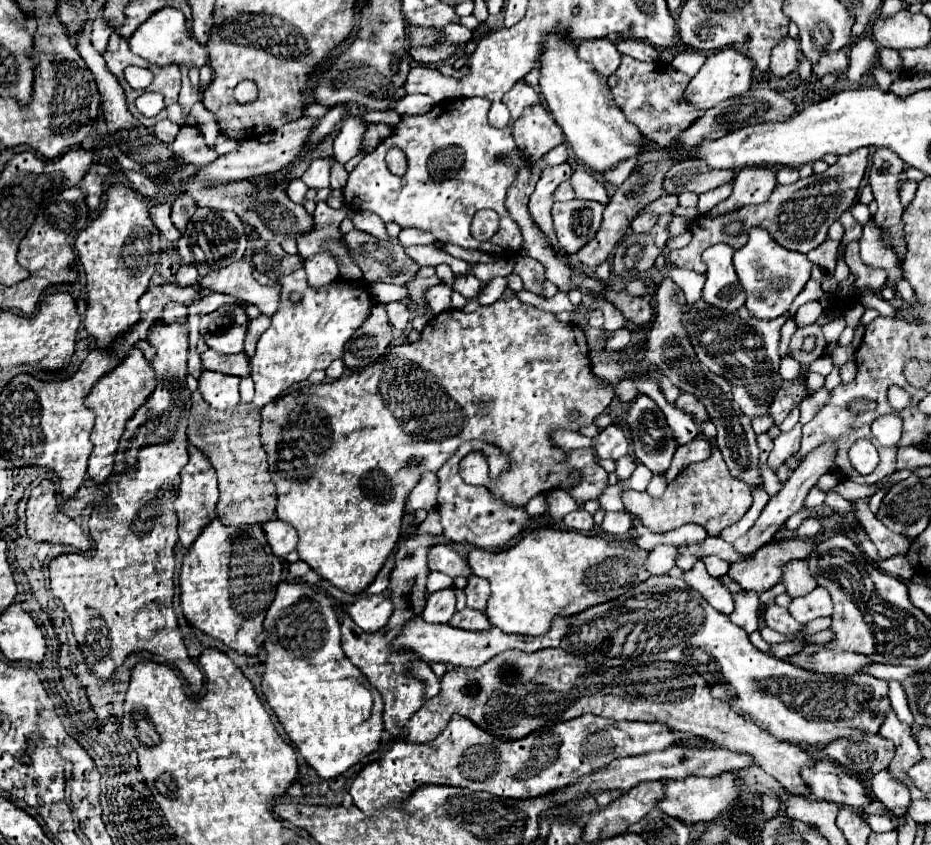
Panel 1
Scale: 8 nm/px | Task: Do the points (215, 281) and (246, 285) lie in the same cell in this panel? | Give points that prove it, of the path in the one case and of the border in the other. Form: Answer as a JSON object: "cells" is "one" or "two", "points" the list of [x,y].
{"cells":"one","points":[[231,283]]}

